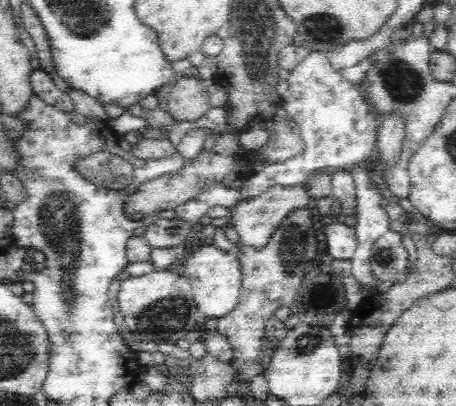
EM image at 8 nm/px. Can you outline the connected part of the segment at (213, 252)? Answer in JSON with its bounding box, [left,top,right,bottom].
[179,244,242,319]

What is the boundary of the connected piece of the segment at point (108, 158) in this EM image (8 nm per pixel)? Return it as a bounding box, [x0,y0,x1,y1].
[73,151,133,191]

